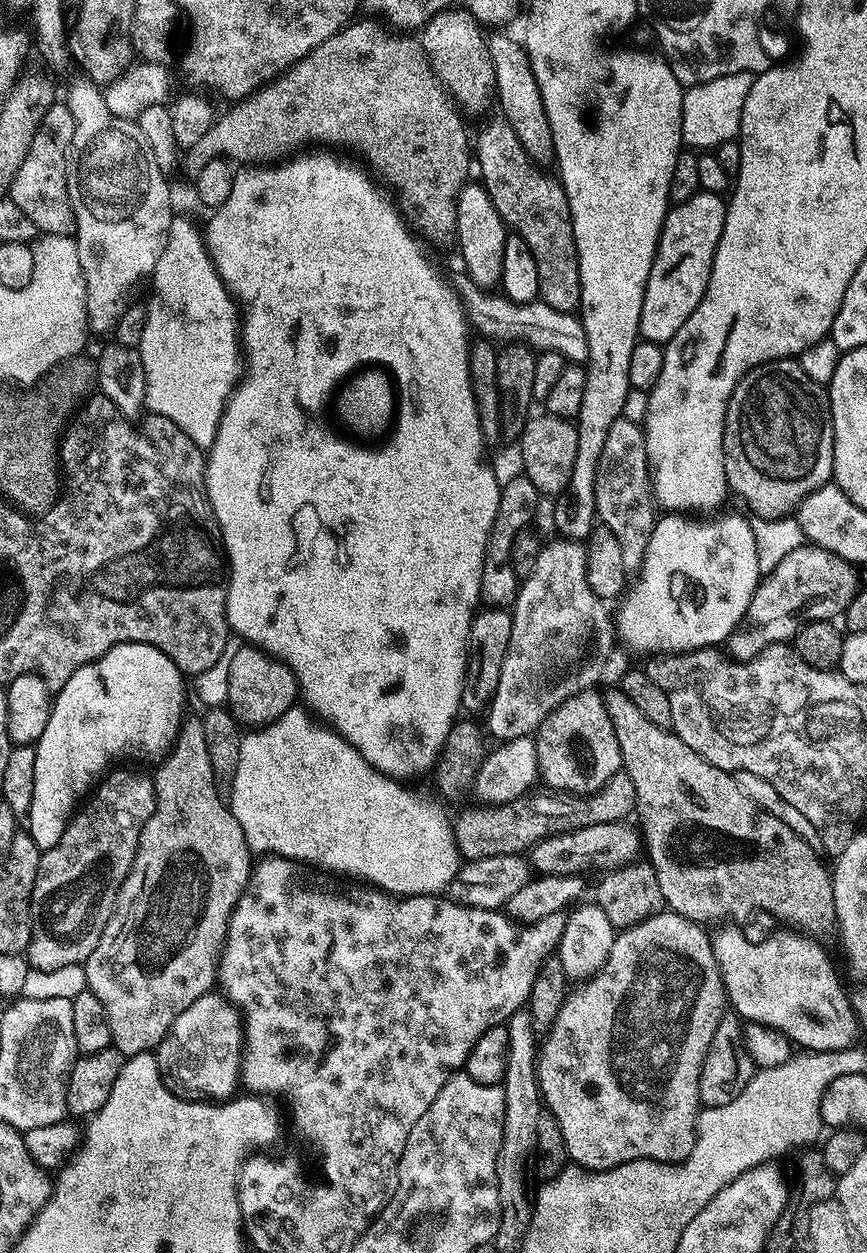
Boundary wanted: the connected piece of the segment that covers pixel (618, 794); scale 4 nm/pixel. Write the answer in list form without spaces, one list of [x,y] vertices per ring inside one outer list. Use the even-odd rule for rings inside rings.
[[[623,770],[614,773],[597,792],[589,792],[587,796],[555,790],[536,791],[529,791],[505,804],[481,803],[480,808],[466,809],[452,824],[452,837],[461,857],[469,861],[524,854],[538,842],[563,832],[627,821],[636,807],[634,786]]]

